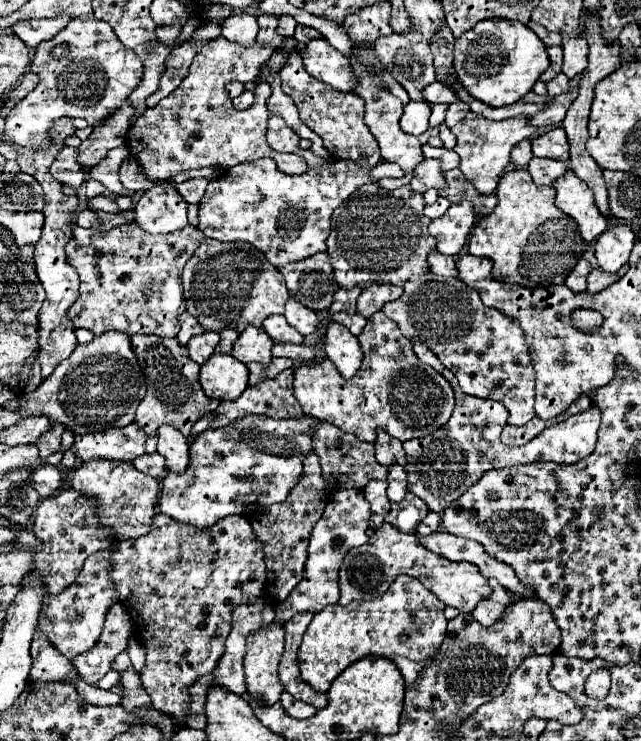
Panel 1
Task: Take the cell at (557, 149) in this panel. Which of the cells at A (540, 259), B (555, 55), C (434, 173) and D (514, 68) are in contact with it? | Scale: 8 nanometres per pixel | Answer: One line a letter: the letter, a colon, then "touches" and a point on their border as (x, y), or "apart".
A: apart
B: apart
C: apart
D: apart

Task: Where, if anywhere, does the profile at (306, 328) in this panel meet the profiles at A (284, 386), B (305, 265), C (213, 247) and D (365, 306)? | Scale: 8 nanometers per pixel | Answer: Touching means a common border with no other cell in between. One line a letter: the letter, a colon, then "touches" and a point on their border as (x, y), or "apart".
A: apart
B: touches (304, 305)
C: touches (284, 306)
D: apart

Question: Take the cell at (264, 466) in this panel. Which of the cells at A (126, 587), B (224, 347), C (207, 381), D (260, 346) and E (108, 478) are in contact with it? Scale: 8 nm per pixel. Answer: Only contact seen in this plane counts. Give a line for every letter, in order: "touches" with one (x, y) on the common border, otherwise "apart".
A: touches (196, 527)
B: apart
C: apart
D: apart
E: touches (158, 495)

